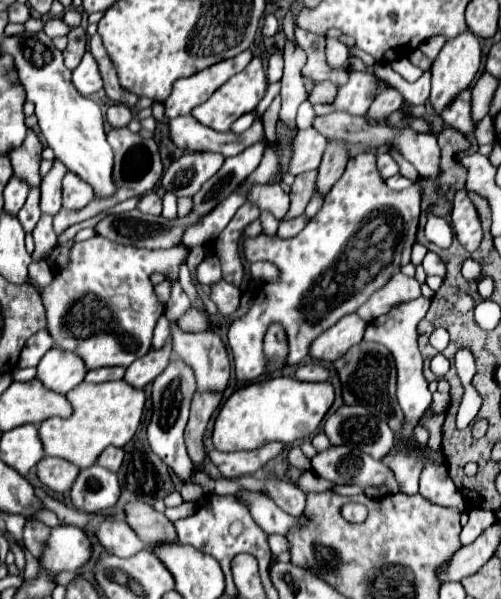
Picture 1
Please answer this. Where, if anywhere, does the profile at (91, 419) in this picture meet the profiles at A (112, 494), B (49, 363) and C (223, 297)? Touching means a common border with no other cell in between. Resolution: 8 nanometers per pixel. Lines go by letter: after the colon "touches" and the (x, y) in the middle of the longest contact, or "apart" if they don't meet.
A: touches (88, 467)
B: touches (75, 386)
C: apart

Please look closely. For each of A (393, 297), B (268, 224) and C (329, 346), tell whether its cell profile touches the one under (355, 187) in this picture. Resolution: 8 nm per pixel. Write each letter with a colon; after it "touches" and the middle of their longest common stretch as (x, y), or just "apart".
A: touches (377, 290)
B: touches (268, 235)
C: touches (325, 330)

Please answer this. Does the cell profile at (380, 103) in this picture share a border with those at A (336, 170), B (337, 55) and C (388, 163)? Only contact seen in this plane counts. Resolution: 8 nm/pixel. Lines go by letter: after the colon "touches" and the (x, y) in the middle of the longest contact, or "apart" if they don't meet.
A: apart
B: apart
C: apart

